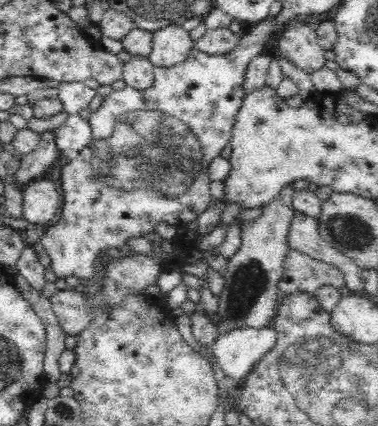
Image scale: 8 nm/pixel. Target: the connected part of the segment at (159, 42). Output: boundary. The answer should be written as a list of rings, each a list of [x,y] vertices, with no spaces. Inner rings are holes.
[[[170,24],[154,31],[152,44],[149,58],[154,67],[177,66],[186,61],[195,47],[190,31],[180,24]]]

